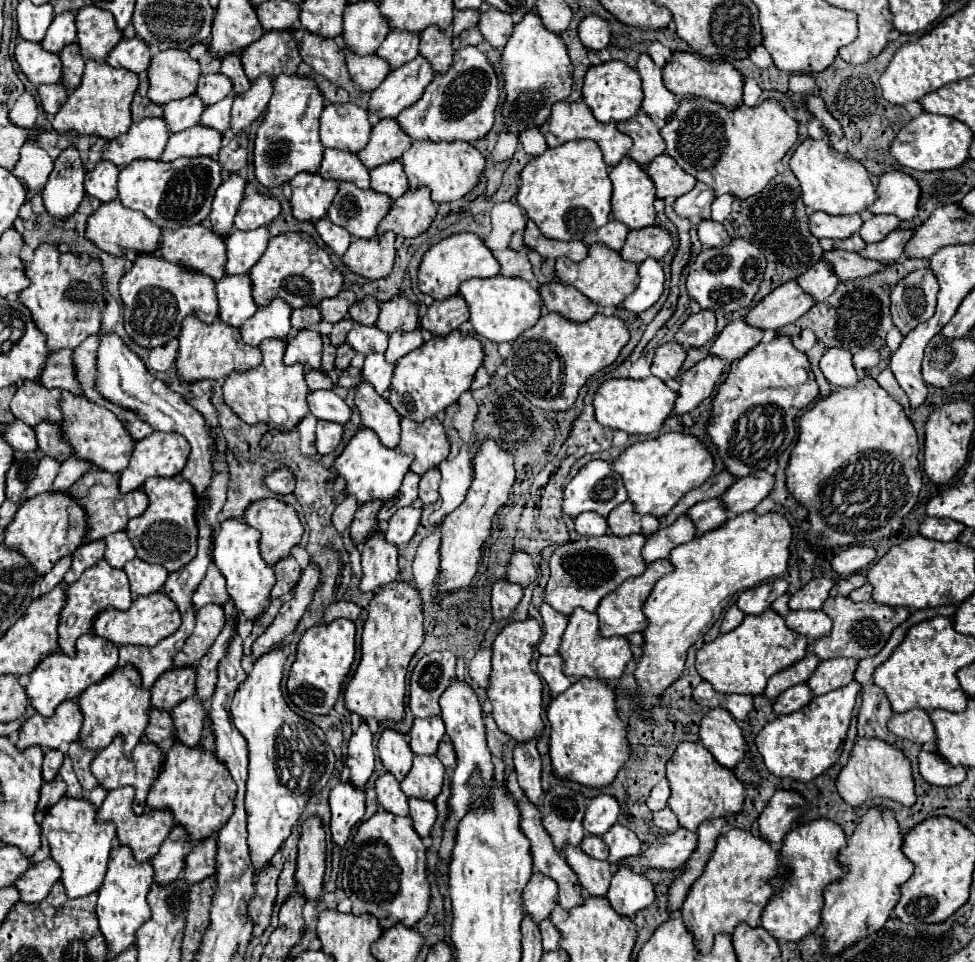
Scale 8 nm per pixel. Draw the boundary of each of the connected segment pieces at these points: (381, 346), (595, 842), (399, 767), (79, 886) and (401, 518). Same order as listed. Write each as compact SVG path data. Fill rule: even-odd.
M355 324L353 330L347 334L347 344L363 356L369 356L373 352L385 352L385 344L387 344L387 334L381 332L375 326L369 328L361 328L361 324Z
M585 836L581 842L581 850L595 860L607 860L607 856L609 856L605 842L601 842L601 838L597 838L597 836Z
M385 730L379 738L377 750L385 770L391 772L401 782L411 770L411 762L413 762L413 752L409 750L407 736L395 730Z
M65 796L53 808L49 808L49 812L45 812L45 818L41 822L41 832L49 840L51 858L61 868L61 882L69 898L81 898L97 892L97 888L101 886L101 876L105 876L105 864L113 848L115 828L113 824L97 824L95 814L95 806L89 804L85 798L75 800Z
M411 504L411 506L397 510L393 514L393 518L387 522L385 540L395 544L397 548L407 544L413 538L419 520L421 520L421 508L417 504Z

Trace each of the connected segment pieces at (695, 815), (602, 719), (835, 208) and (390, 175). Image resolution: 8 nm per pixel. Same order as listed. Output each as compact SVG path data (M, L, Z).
M683 742L677 746L673 758L667 764L667 780L671 784L669 808L677 814L679 826L691 832L695 832L697 824L703 820L723 818L729 814L739 814L743 810L743 784L737 780L733 770L723 768L699 742Z
M577 680L573 686L569 686L563 694L555 696L553 702L547 708L547 720L551 724L551 736L549 736L549 756L551 756L551 768L557 778L579 782L589 788L603 788L613 782L619 768L629 758L629 746L627 746L627 728L619 720L615 712L615 694L607 684L601 684L601 680Z
M805 138L789 162L795 178L799 180L803 202L811 210L821 210L831 216L863 212L875 200L875 184L869 172L855 160L831 148L825 140Z
M393 162L393 164L383 164L381 168L375 168L371 172L371 188L379 194L387 194L391 200L397 200L399 196L403 196L409 190L409 186L401 164Z

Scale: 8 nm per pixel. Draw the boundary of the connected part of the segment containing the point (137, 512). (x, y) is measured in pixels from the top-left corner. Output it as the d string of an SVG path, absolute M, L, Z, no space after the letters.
M89 470L81 476L81 480L77 480L77 484L73 488L67 490L67 494L81 506L85 508L87 514L87 528L91 532L87 532L85 542L93 542L93 540L101 540L113 532L121 532L127 522L135 516L141 516L149 504L149 498L145 496L143 490L135 490L131 494L121 494L117 488L117 474L111 472L101 472L101 470Z

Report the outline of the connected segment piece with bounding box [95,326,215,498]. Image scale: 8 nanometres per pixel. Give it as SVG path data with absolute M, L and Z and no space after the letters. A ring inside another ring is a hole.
M101 326L99 332L99 348L97 348L97 374L95 374L95 390L109 402L127 408L135 412L143 422L147 422L155 432L177 432L181 434L189 446L191 454L183 470L179 472L179 478L189 482L197 496L207 496L207 490L211 486L213 478L213 436L207 428L207 422L201 412L197 412L191 404L183 400L177 392L173 392L169 386L165 386L159 378L149 374L143 360L133 354L123 340Z

